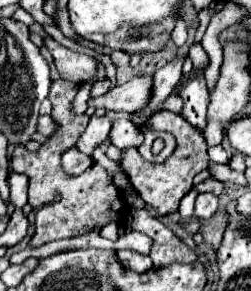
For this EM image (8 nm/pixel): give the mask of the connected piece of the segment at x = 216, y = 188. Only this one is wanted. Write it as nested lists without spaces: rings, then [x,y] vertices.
[[[210,177],[210,179],[202,181],[202,183],[198,183],[194,189],[196,189],[198,193],[204,193],[204,191],[208,191],[208,193],[220,195],[220,193],[222,193],[222,189],[224,189],[224,183],[222,183],[222,181],[218,181],[218,179],[214,179],[214,177]]]

